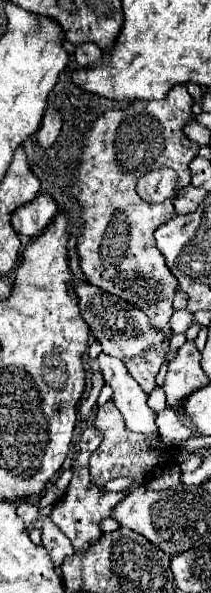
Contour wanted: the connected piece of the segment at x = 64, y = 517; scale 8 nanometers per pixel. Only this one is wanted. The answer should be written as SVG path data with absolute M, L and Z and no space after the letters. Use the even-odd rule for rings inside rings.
M88 427L84 429L82 433L82 439L80 439L80 453L76 457L76 461L72 463L72 471L74 471L74 477L72 477L72 485L68 485L66 493L54 503L52 507L52 515L50 519L54 521L54 525L72 541L72 547L74 549L86 549L90 547L90 543L98 541L102 537L102 529L100 529L100 523L102 519L110 517L116 503L124 499L126 491L118 491L118 493L112 493L112 491L106 491L106 489L100 489L100 487L94 487L90 483L90 473L88 473L88 457L90 453L100 445L100 441L103 440L103 435L100 435L100 431L96 427Z

